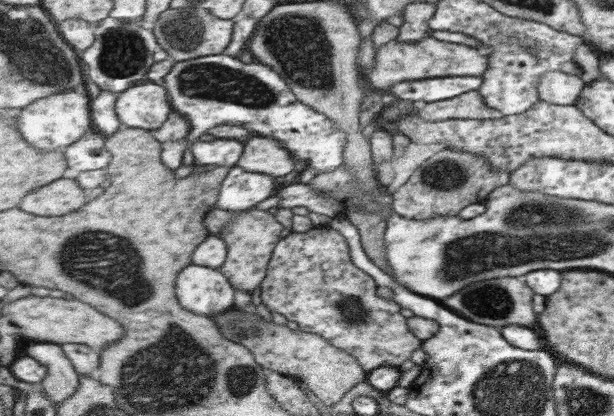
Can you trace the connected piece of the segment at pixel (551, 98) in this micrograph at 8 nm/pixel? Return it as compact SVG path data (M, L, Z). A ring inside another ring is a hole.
M558 70L545 72L539 78L538 98L548 104L573 105L584 85L582 77L562 73Z

